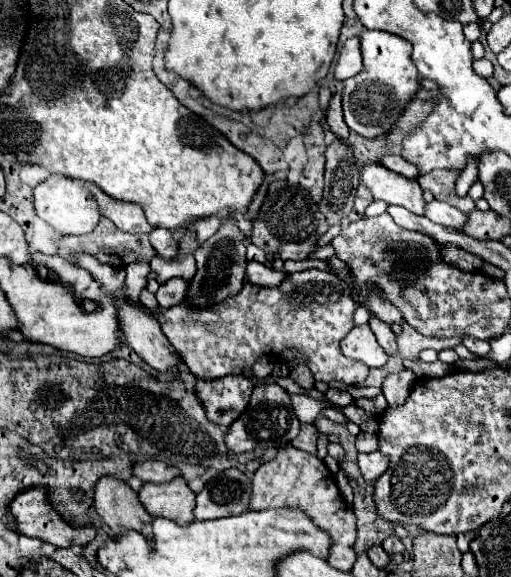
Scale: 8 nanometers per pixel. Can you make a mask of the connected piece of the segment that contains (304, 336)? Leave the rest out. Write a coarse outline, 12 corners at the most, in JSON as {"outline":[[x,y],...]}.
{"outline":[[287,274],[277,302],[245,282],[211,310],[139,300],[199,380],[285,350],[321,382],[363,384],[339,340],[345,280]]}

